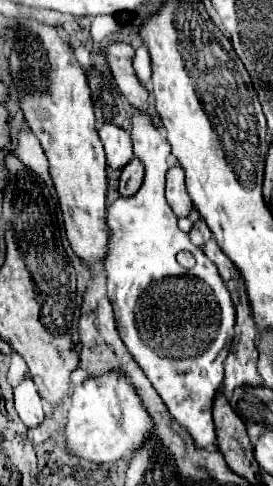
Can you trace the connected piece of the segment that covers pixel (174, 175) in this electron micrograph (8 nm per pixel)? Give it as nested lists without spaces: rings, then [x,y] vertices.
[[[174,166],[168,170],[166,176],[166,198],[170,208],[176,212],[178,218],[188,218],[192,212],[192,200],[184,186],[184,170],[180,166]]]

